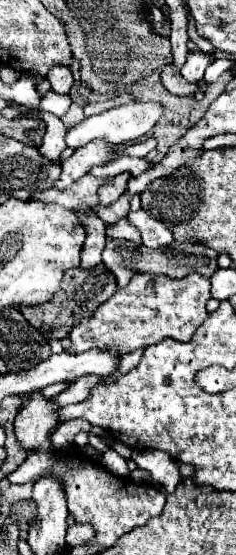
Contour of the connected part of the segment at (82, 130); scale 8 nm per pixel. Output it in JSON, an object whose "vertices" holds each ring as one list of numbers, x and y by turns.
{"vertices":[[132,102,132,104,120,106,120,108,112,108,112,110,106,110,104,114,86,118,82,124,68,130,66,144,70,148,82,148,82,146,86,146,88,142,92,142,96,138,104,138,110,144,136,140,136,138,148,134,156,126,156,122,162,118,162,114,164,114,164,106,160,102]]}

